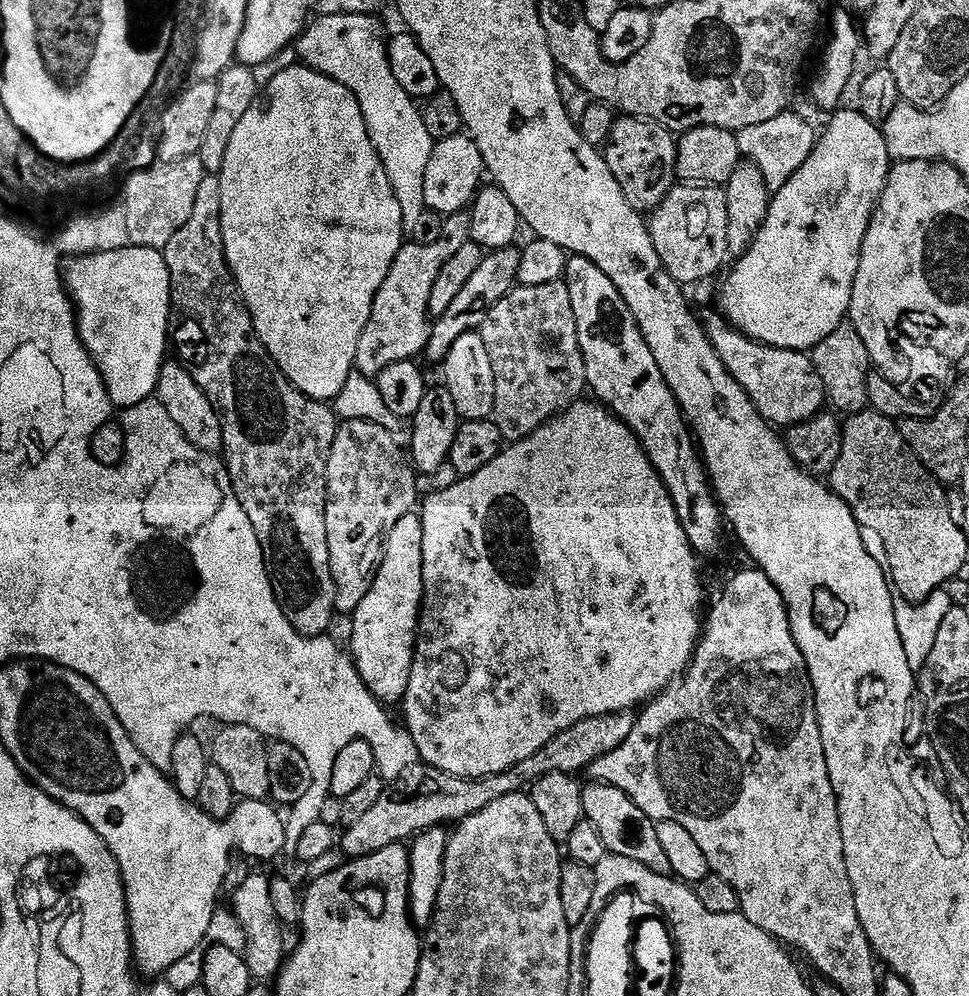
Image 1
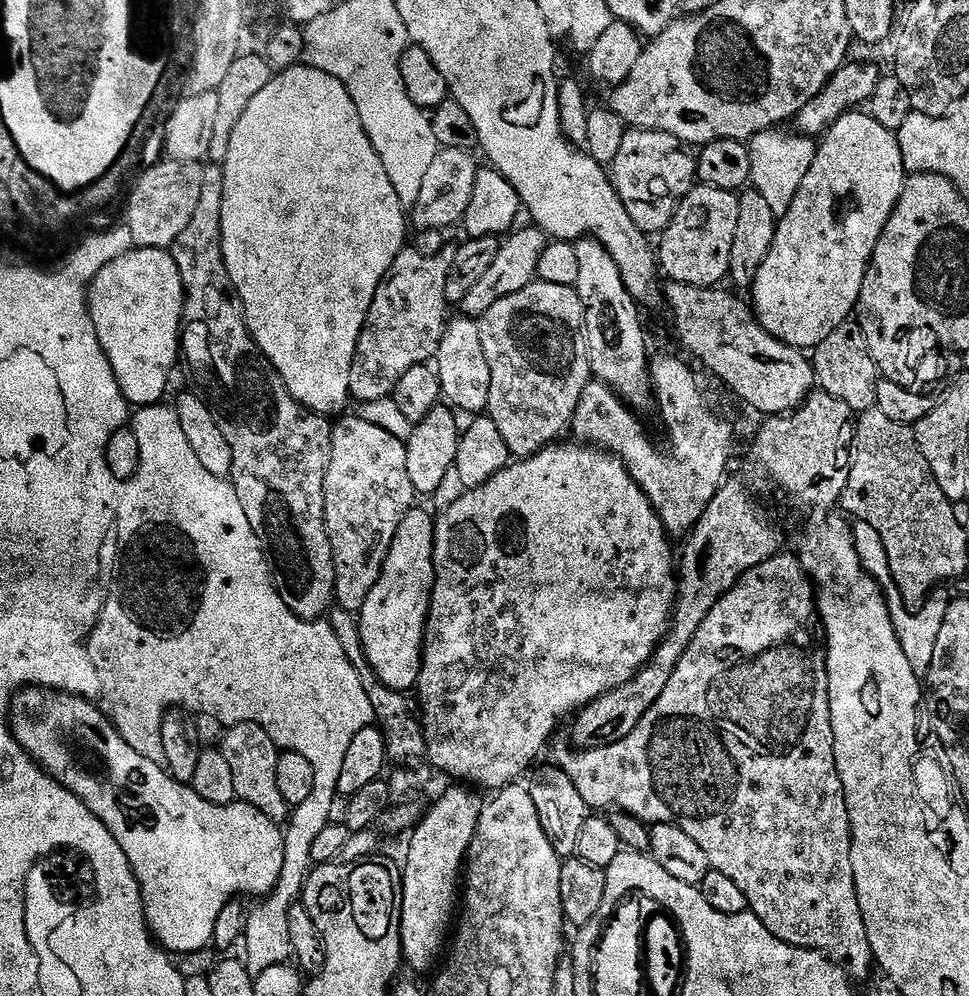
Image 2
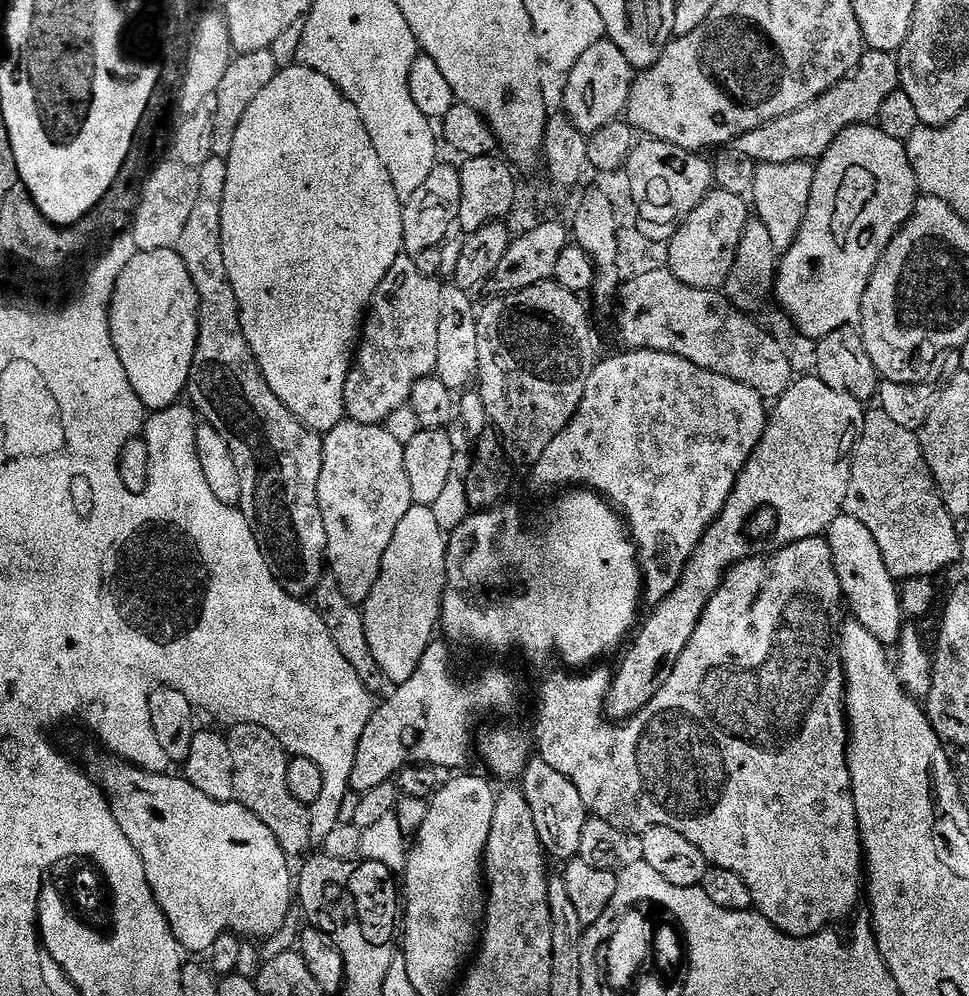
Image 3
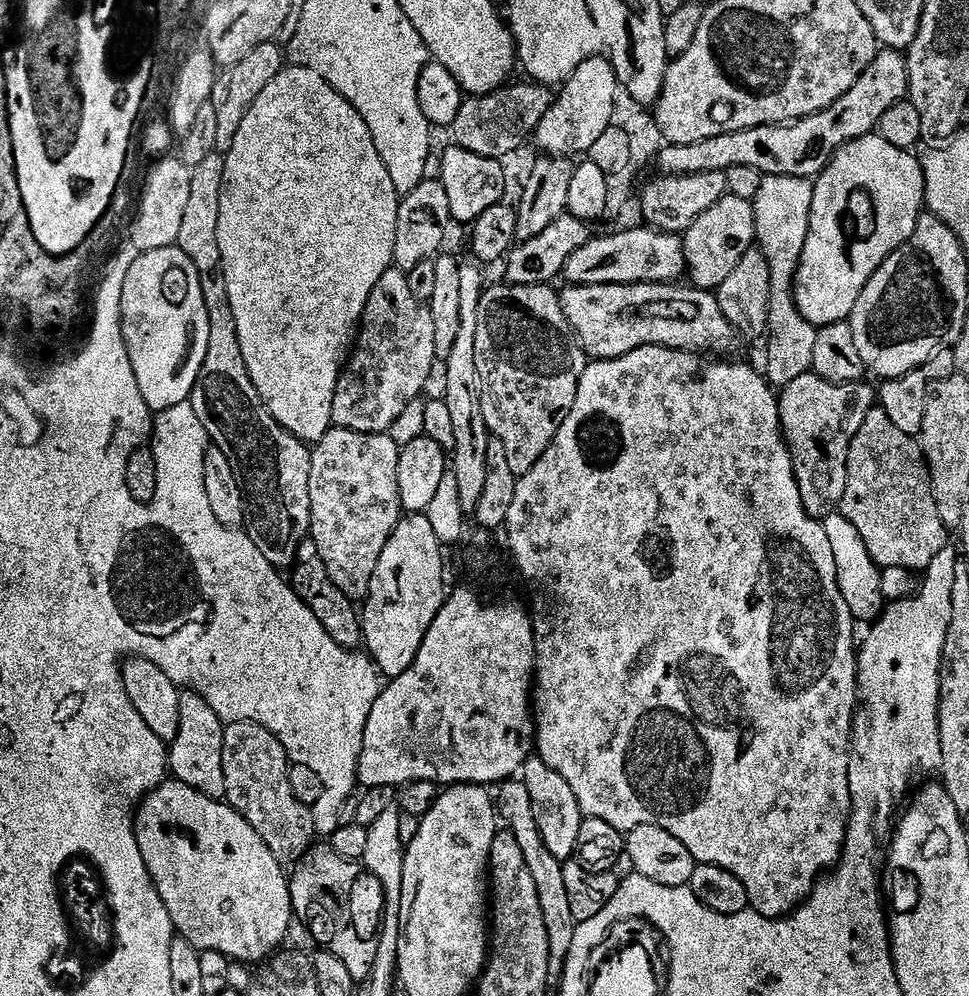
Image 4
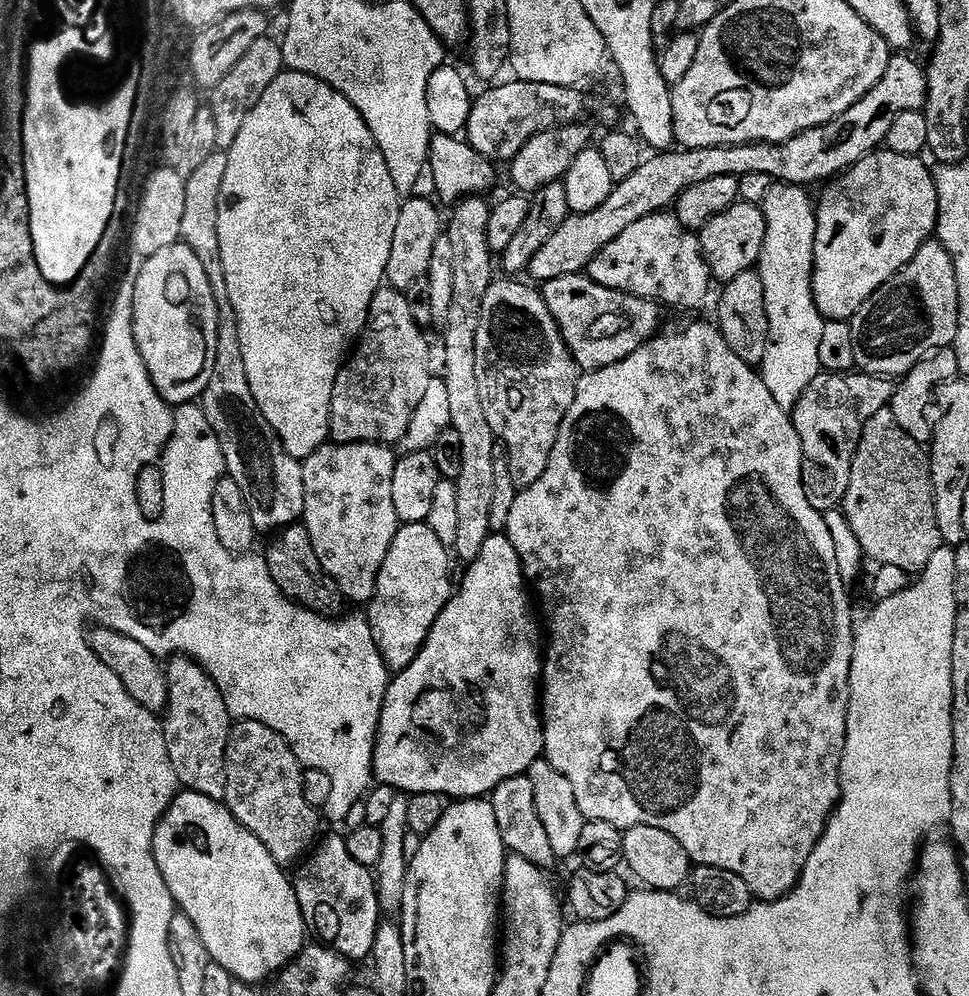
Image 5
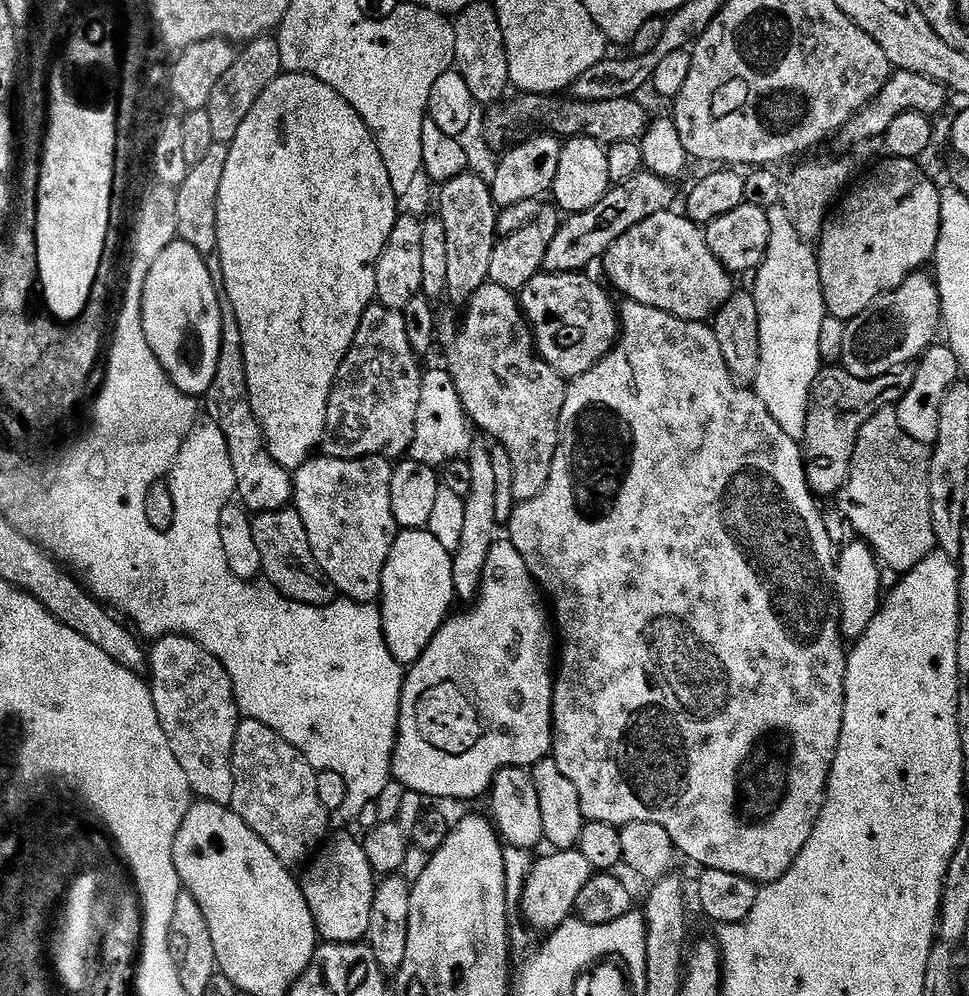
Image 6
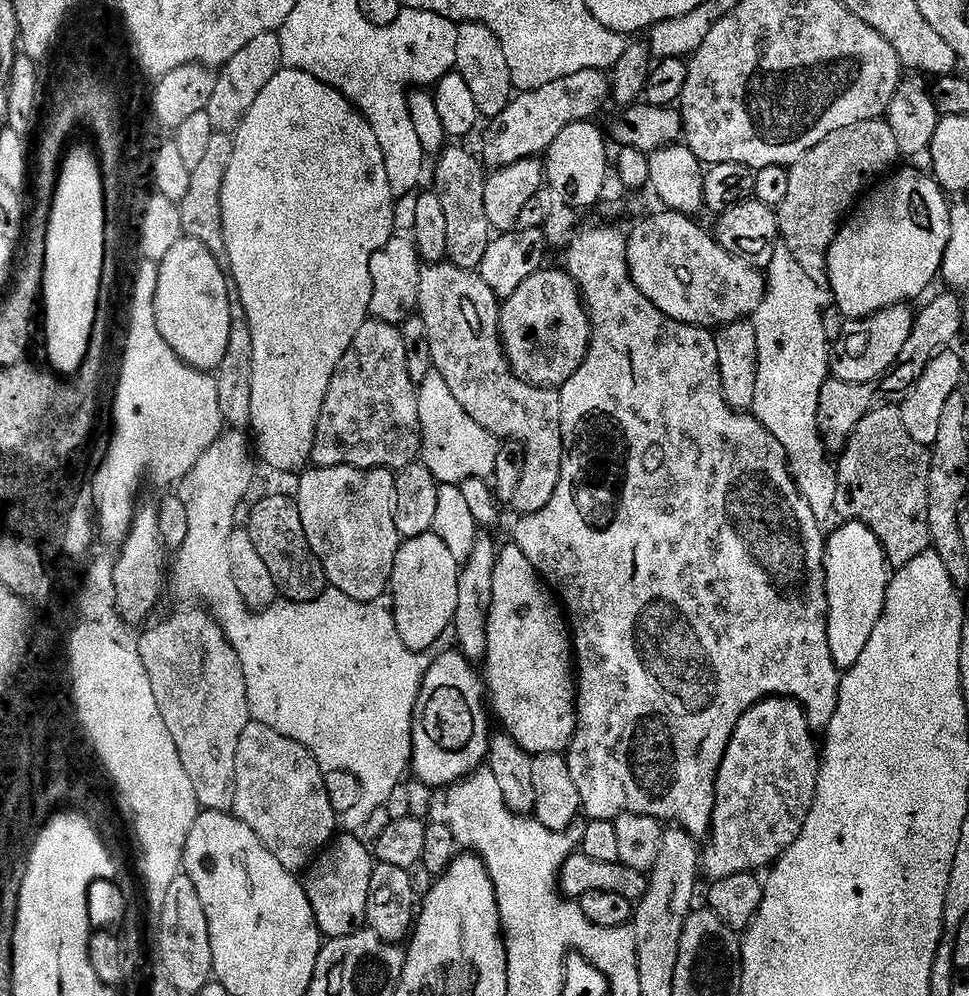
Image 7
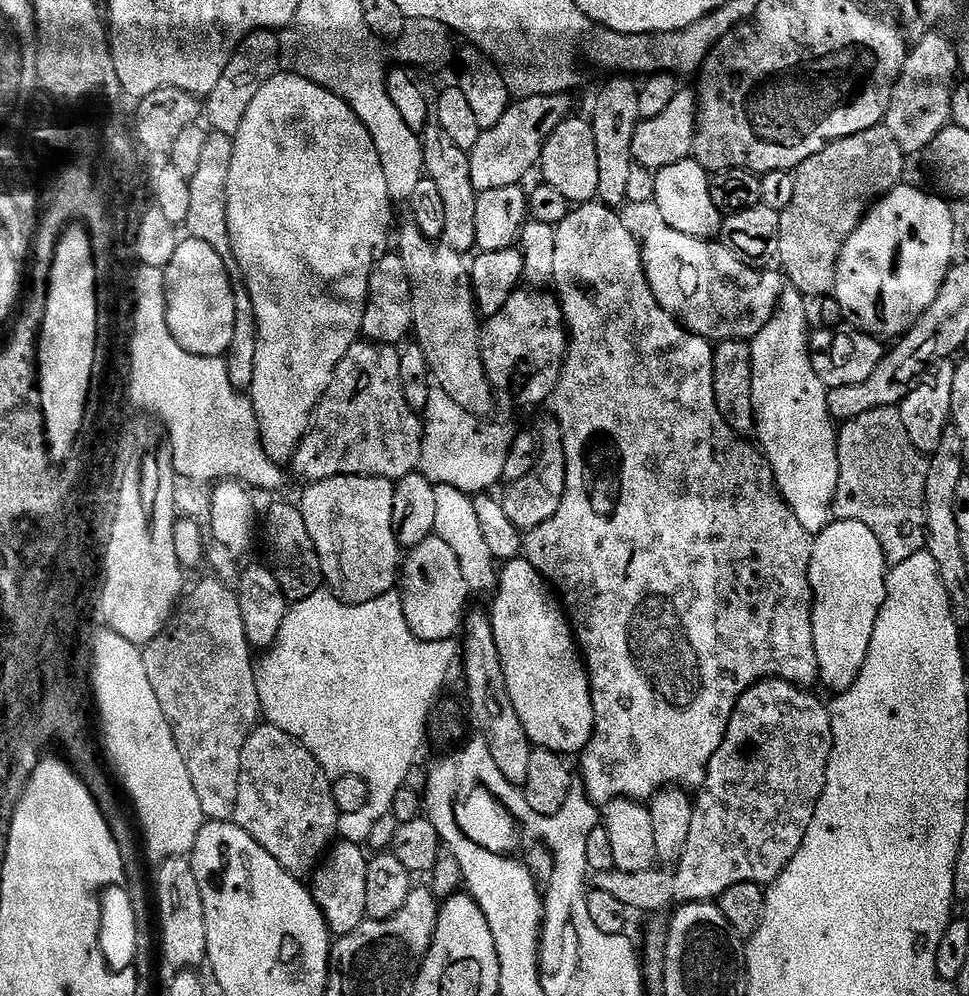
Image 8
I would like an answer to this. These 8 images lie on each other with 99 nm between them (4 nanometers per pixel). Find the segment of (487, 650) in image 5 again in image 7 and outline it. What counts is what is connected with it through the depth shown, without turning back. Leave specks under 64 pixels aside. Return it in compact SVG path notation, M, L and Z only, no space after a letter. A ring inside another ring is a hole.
M514 542L499 549L494 566L494 594L488 615L488 653L485 654L484 680L492 695L492 708L504 723L503 731L522 751L532 756L547 752L563 753L576 732L576 689L574 649L566 613L551 588L530 566L530 558ZM458 650L444 652L428 665L412 719L412 763L415 779L433 790L447 789L471 776L488 759L490 731L484 709L484 684Z

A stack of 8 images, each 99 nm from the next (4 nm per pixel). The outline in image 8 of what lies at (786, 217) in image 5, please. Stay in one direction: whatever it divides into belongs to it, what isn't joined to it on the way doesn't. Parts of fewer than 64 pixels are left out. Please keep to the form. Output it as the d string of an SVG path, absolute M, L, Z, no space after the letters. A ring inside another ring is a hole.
M795 286L785 287L784 292L780 295L780 301L776 307L775 314L766 322L766 326L762 326L759 334L753 336L750 341L752 345L752 397L754 398L754 410L756 411L756 427L754 432L757 437L760 435L760 440L758 439L759 447L764 455L768 457L768 465L772 467L772 473L776 479L778 490L782 494L782 498L790 506L790 510L794 510L794 518L798 518L798 522L802 522L802 526L807 532L819 534L830 523L832 499L836 497L836 487L838 486L838 446L836 445L838 428L828 409L829 389L822 382L822 378L818 378L818 374L812 365L813 351L810 347L810 331L808 332L808 308L804 304L807 304L806 297L802 295L799 288Z

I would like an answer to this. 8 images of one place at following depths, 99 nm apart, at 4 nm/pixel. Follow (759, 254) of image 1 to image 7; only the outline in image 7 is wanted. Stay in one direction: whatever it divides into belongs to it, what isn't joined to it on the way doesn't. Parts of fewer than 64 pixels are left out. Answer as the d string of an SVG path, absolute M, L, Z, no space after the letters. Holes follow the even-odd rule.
M900 172L897 176L891 176L883 181L885 184L877 192L869 191L863 197L859 207L843 221L828 251L826 281L832 287L835 307L852 322L866 320L896 304L913 302L931 286L935 276L937 279L941 275L944 267L946 246L950 242L949 197L931 175Z

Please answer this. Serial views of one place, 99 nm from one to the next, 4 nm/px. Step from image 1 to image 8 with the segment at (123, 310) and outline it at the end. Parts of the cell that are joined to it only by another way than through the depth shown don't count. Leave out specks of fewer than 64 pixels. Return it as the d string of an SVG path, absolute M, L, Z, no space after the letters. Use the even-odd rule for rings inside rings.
M191 238L181 239L174 250L174 258L170 258L168 267L164 269L164 293L166 294L166 322L170 326L170 334L186 350L195 356L223 357L227 353L230 342L234 338L234 290L233 277L230 270L218 258L218 254L206 242Z

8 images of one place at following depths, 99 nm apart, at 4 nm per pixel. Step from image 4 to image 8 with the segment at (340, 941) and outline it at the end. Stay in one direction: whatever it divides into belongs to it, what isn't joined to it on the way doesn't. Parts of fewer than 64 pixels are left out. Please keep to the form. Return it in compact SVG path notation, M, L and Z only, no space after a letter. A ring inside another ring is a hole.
M340 840L331 845L322 863L310 877L310 891L314 902L320 908L329 933L339 938L358 930L358 926L368 915L366 910L366 870L369 853L363 847L349 840Z

